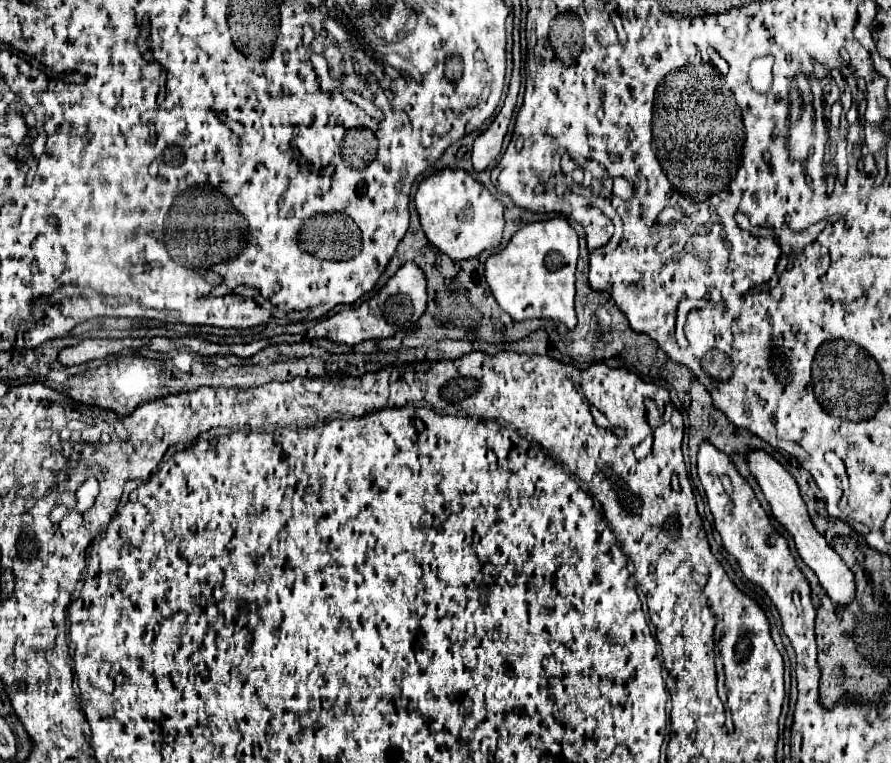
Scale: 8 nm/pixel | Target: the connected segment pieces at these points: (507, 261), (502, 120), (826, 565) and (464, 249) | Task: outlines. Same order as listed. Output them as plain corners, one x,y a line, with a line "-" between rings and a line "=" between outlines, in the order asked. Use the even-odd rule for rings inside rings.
565,217
529,223
511,237
505,249
487,257
485,277
501,309
515,321
545,317
557,319
573,329
577,325
573,307
577,255
579,237
=
499,111
497,117
493,119
493,123
473,143
473,169
475,171
485,171
501,151
503,137
511,123
509,113
507,113
507,117
501,117
501,115
505,115
505,113
=
751,451
749,453
749,467
751,467
751,473
755,475
755,479
759,481
761,489
763,489
763,493
765,493
765,497
767,497
771,509
773,509
773,515
793,535
801,559
815,571
815,575
819,577
819,583
823,585
823,589
827,591
827,595
837,605
847,605
847,601
851,601
851,597
855,597
855,593
853,593
853,587
855,587
853,573
847,569
847,565
843,563
843,559
829,547
829,543
825,541
825,537
813,527
811,517
807,515
805,501
801,499
799,487
795,485
795,479
791,477
791,473
787,473
787,469
783,465
779,465
765,451
=
443,169
425,177
415,193
417,213
427,239
453,261
477,257
485,249
497,247
503,233
503,203
495,199
469,171

